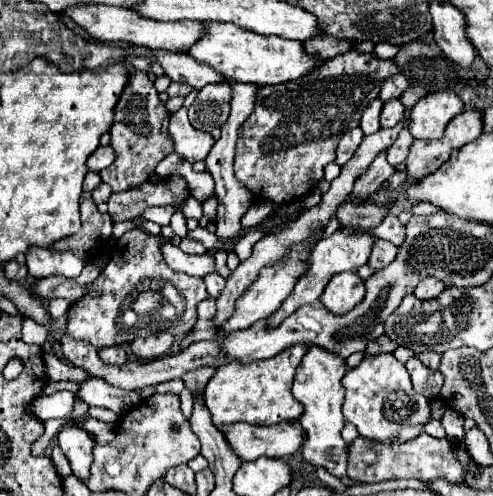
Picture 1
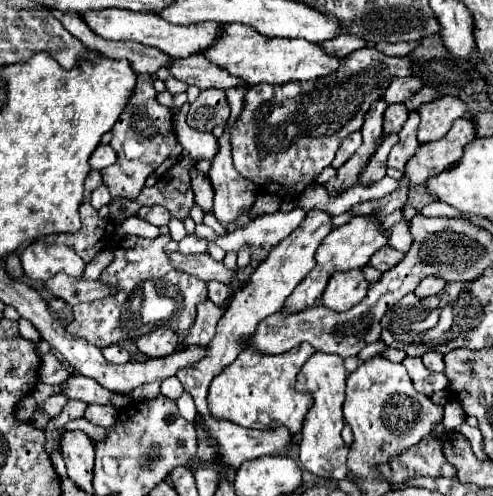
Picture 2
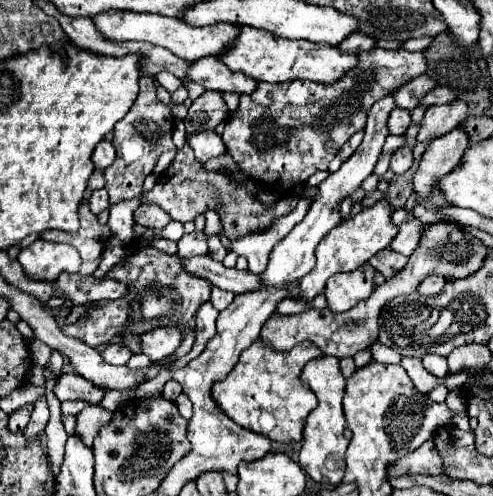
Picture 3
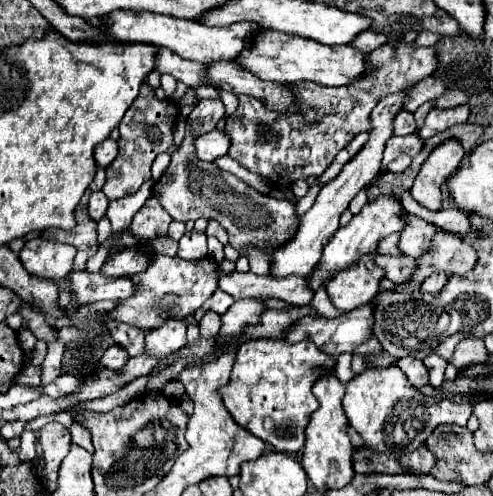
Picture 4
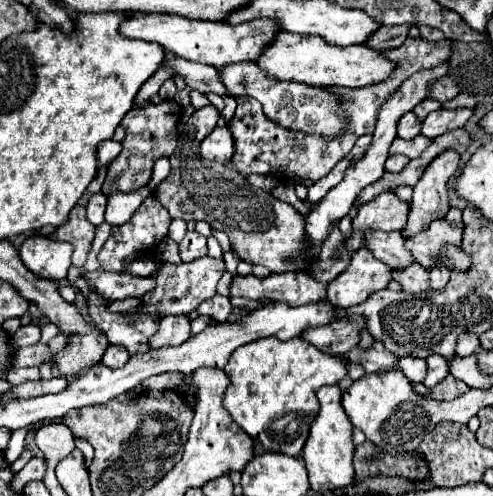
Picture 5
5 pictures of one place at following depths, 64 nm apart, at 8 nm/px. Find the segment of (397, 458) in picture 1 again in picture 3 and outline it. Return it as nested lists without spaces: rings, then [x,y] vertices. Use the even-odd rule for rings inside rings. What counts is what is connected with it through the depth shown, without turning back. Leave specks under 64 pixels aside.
[[[426,440],[420,448],[388,466],[388,476],[408,476],[408,474],[428,474],[428,476],[442,474],[442,460],[432,440]]]

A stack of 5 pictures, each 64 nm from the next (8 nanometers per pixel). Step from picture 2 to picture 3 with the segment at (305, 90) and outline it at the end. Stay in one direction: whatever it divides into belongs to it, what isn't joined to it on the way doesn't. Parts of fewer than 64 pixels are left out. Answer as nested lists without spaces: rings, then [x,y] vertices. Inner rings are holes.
[[[376,46],[368,52],[360,52],[358,58],[358,68],[348,72],[348,76],[336,84],[306,82],[308,86],[304,86],[304,82],[260,82],[254,96],[250,96],[248,110],[246,94],[242,94],[240,106],[234,112],[238,124],[230,124],[232,118],[228,118],[222,134],[234,162],[258,184],[278,192],[286,186],[286,192],[292,192],[314,172],[326,170],[342,144],[348,142],[354,132],[364,130],[368,110],[376,100],[428,70],[424,52],[384,50]],[[292,86],[298,88],[292,92]]]

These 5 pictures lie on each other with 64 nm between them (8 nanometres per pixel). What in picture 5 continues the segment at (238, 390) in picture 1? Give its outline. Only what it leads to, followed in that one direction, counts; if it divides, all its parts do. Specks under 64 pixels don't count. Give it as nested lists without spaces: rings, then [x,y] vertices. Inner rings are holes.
[[[272,336],[236,348],[224,372],[230,378],[230,386],[222,404],[232,420],[266,450],[298,456],[308,438],[312,418],[320,410],[316,390],[326,384],[338,384],[348,374],[348,364],[342,356],[324,354],[304,338],[282,342]]]

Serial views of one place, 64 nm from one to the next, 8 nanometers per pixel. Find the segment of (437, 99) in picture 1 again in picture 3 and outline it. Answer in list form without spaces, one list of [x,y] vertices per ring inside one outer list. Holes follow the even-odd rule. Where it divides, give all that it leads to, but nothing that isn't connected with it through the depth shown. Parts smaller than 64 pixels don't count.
[[[456,100],[444,106],[428,106],[418,132],[418,142],[428,142],[438,136],[444,136],[452,132],[458,124],[462,124],[466,118],[468,118],[468,106],[464,100]]]

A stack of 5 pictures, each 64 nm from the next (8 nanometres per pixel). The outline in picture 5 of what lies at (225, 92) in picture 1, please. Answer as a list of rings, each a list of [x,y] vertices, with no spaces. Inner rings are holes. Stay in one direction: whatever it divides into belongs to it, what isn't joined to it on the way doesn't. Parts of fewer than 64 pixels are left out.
[[[204,106],[186,120],[178,146],[170,156],[170,176],[158,186],[154,196],[160,204],[164,204],[172,218],[182,218],[186,222],[204,220],[214,230],[226,232],[230,236],[232,250],[244,262],[266,266],[272,274],[303,270],[312,260],[304,230],[306,218],[290,204],[274,198],[270,192],[250,186],[236,170],[200,156],[200,142],[216,128],[218,118],[220,114],[214,106]]]

